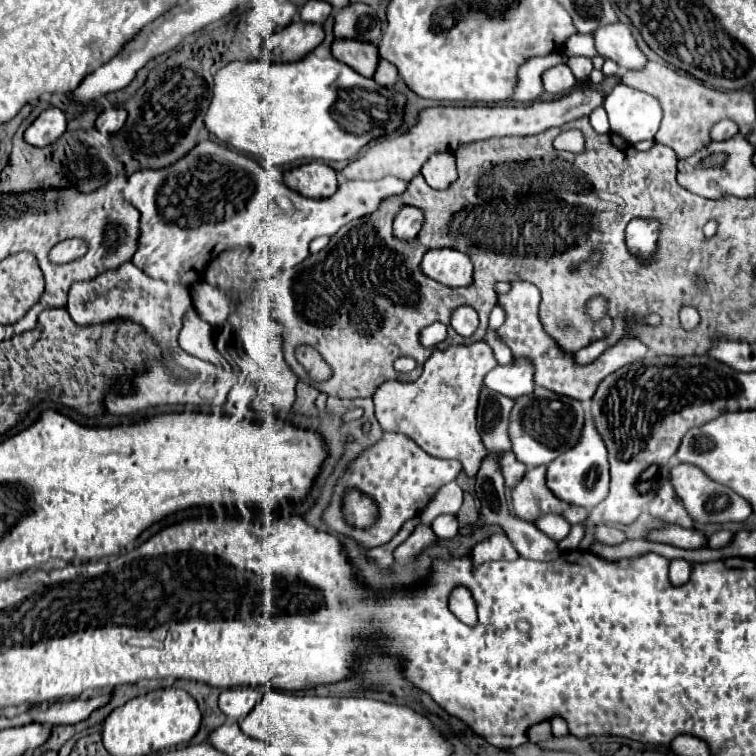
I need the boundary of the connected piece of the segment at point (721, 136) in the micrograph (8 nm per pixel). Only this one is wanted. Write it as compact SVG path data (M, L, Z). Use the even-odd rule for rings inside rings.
M718 121L712 129L710 129L710 137L714 141L724 141L724 139L730 139L732 135L738 133L738 127L734 121Z

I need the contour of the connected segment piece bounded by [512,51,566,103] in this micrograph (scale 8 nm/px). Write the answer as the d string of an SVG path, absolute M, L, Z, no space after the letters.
M554 51L546 57L534 57L528 59L520 71L518 71L518 85L512 95L512 99L522 101L522 103L534 103L542 95L542 73L550 67L566 63L566 55L562 51Z

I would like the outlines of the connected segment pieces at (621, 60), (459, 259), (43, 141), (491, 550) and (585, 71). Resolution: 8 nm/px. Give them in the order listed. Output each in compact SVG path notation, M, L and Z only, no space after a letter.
M614 23L614 25L596 29L594 41L600 55L610 57L614 63L618 63L626 71L642 69L648 63L648 57L640 51L632 31L624 23Z
M430 249L422 257L422 273L448 287L462 287L472 283L470 257L454 249Z
M50 107L38 115L38 119L26 129L26 141L34 147L46 147L54 143L66 131L66 115L58 107Z
M498 533L498 535L492 535L490 539L478 543L474 549L472 549L472 565L478 567L486 561L514 561L518 559L518 551L512 547L512 543L508 541L508 537L504 533Z
M568 57L568 63L566 63L574 77L578 79L578 83L588 83L590 81L590 73L592 73L592 61L588 57Z

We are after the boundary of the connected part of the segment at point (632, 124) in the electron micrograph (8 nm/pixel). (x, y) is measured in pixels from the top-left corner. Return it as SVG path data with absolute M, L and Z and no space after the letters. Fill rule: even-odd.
M616 85L604 101L610 129L628 143L654 139L662 121L660 103L634 87Z

